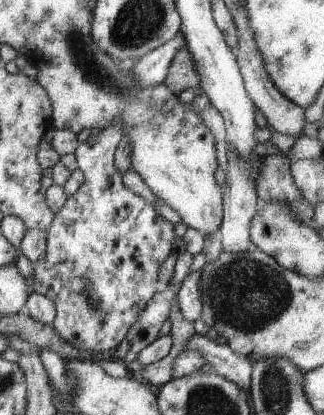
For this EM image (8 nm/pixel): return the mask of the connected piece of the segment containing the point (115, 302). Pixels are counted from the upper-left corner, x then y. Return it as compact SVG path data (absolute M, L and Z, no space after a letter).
M112 124L104 130L99 130L95 132L86 142L82 142L76 148L76 163L77 168L84 173L84 182L82 186L77 190L76 194L72 196L67 196L66 205L62 206L54 219L52 220L52 225L47 233L46 249L44 254L32 262L32 276L34 276L34 293L42 294L46 296L55 306L55 318L51 323L54 331L62 338L66 340L71 346L76 346L80 350L90 350L90 352L104 352L106 355L111 354L122 340L128 335L132 324L138 320L138 316L142 314L142 310L150 303L150 300L159 292L159 269L162 266L162 262L170 256L170 252L175 251L176 244L176 234L174 231L174 224L168 222L168 220L162 219L162 216L158 214L156 208L150 205L142 196L137 196L132 193L126 186L124 186L124 176L120 174L114 164L114 154L120 140L122 140L122 126L118 124Z

